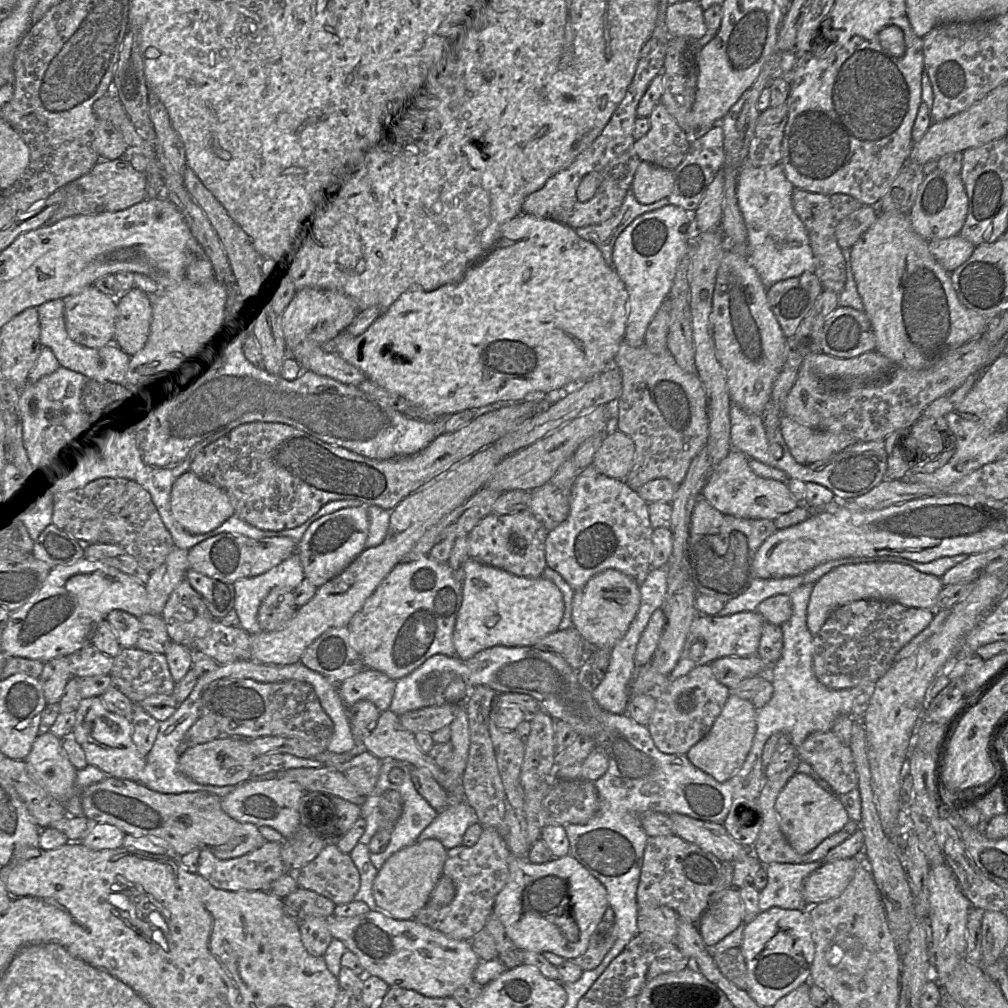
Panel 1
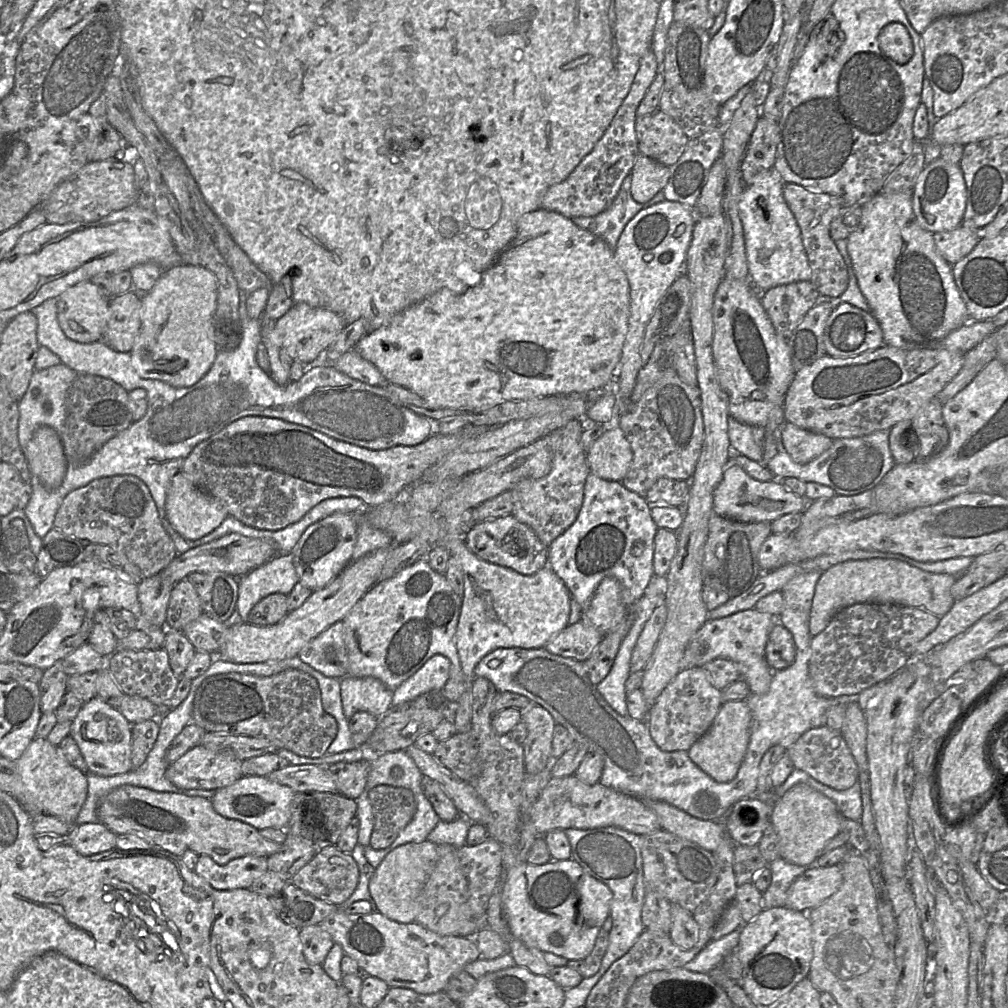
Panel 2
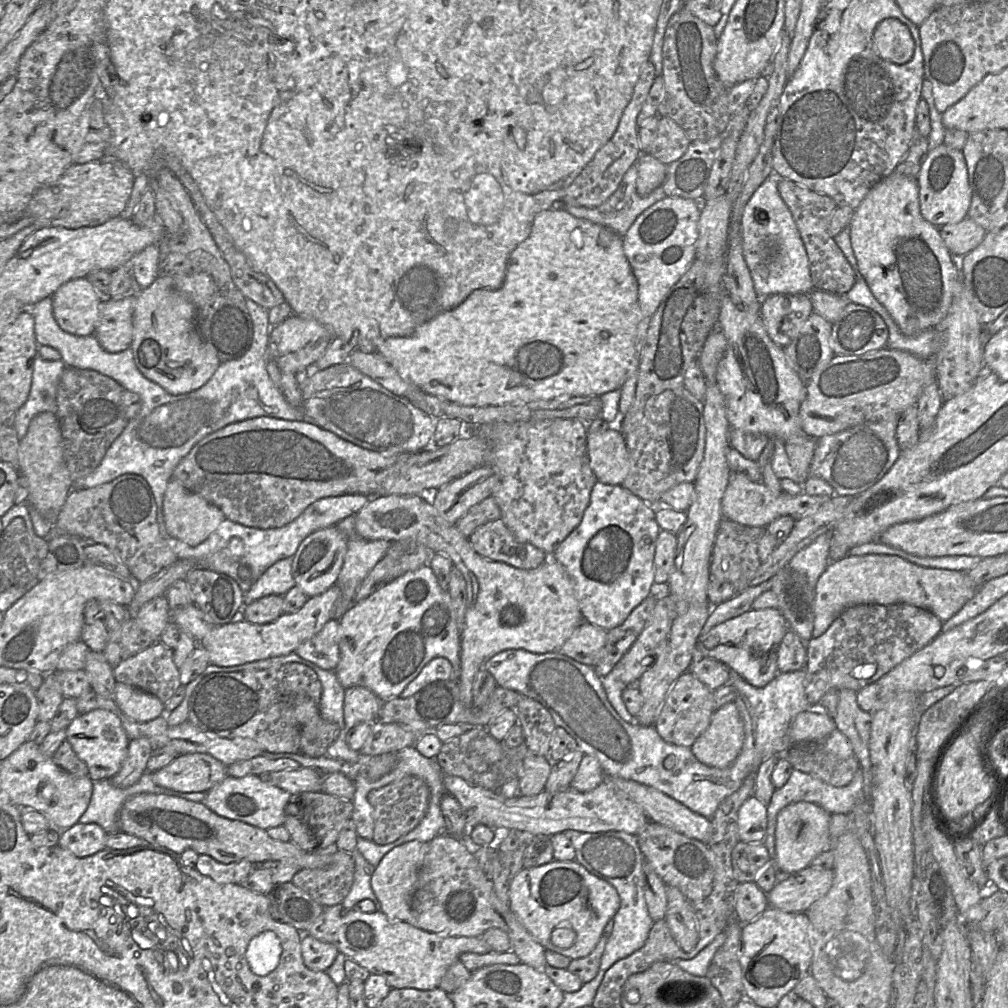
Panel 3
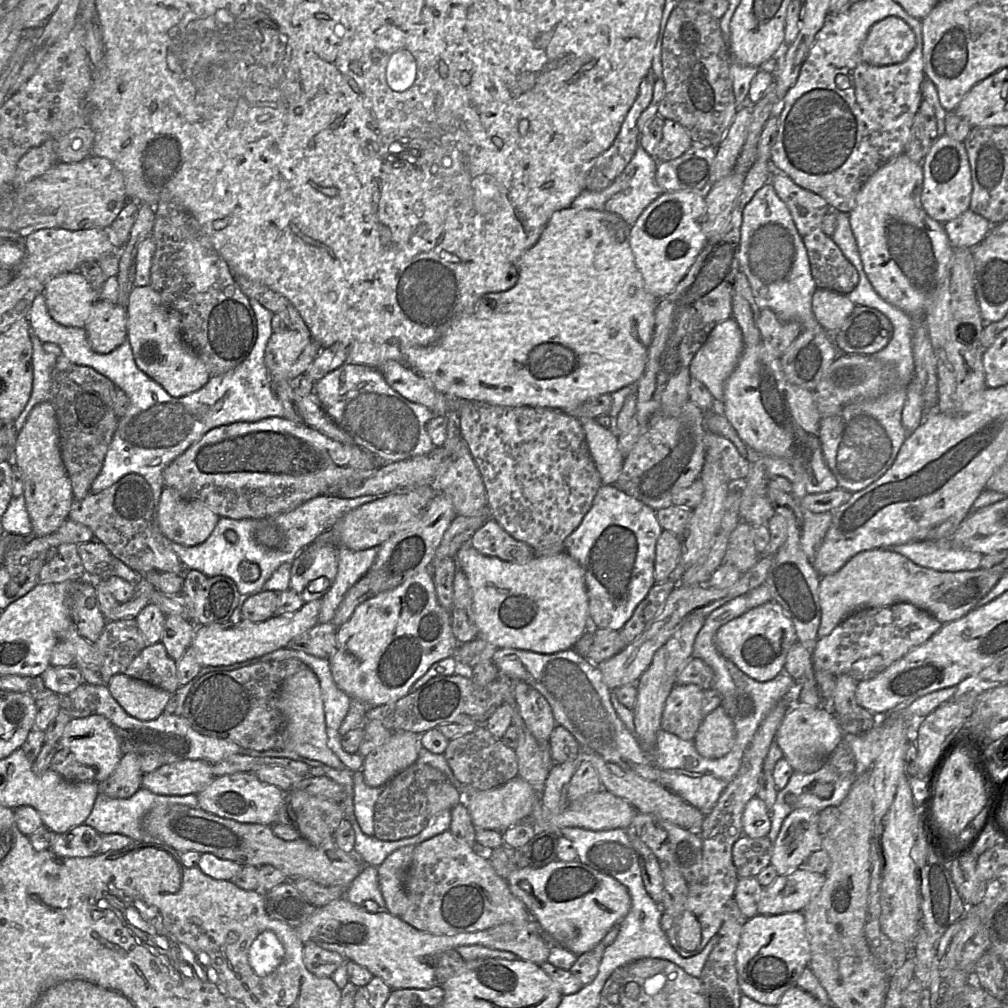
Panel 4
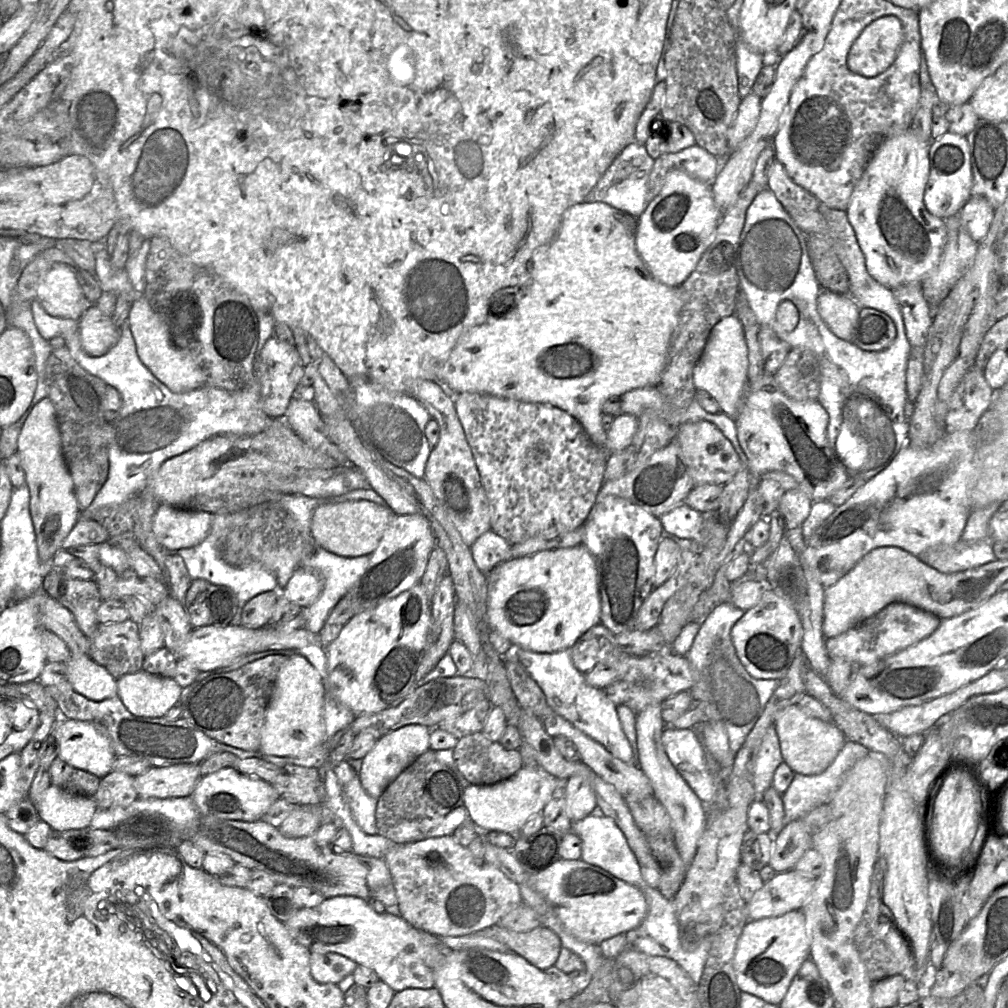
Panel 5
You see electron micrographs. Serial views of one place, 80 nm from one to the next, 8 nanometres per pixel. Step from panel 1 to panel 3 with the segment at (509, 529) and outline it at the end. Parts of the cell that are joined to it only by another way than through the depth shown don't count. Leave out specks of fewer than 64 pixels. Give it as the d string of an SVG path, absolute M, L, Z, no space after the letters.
M500 518L478 527L468 540L482 557L518 569L535 569L550 560L545 552L534 545L519 542Z

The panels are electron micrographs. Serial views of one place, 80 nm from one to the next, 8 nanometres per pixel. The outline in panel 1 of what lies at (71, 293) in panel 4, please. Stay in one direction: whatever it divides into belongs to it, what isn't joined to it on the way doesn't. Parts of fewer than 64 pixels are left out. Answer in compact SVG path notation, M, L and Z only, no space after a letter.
M90 285L65 297L63 301L65 326L73 341L89 348L100 348L113 343L117 319L117 300Z

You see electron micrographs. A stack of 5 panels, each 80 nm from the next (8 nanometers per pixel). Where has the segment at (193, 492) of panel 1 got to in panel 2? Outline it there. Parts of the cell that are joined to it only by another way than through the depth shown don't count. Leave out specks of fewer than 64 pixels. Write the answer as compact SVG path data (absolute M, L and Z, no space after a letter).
M178 472L170 481L166 511L172 527L187 540L197 540L214 531L229 515L219 499L198 489L182 472Z

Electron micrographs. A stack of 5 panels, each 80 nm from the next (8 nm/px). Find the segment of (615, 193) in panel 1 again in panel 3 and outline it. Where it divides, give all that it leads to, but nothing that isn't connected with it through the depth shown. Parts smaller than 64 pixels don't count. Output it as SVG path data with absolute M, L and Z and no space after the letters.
M651 60L642 67L634 86L631 99L620 117L617 129L610 140L602 146L582 172L566 189L561 205L572 207L596 208L602 205L618 188L624 174L635 164L642 153L638 139L637 117L654 82L655 68Z

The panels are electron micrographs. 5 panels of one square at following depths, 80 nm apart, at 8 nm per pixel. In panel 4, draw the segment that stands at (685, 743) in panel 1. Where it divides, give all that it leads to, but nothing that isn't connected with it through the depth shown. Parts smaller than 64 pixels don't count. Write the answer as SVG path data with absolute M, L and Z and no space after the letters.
M676 684L667 697L661 729L684 740L694 740L704 719L704 690L695 684Z

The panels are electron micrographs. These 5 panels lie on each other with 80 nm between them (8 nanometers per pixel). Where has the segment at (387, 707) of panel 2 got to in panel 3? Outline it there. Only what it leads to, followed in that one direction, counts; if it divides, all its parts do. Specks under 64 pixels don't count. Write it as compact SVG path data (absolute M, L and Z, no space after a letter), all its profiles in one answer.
M354 686L345 689L344 722L347 729L351 729L361 722L374 722L383 705L382 701L371 690Z

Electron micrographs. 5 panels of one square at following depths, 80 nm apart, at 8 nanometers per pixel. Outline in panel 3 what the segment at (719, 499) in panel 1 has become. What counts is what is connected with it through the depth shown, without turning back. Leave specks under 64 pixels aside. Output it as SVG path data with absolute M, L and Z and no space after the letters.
M730 473L727 488L721 500L723 519L737 522L741 525L766 528L776 518L792 516L795 520L808 515L824 504L829 496L809 496L805 493L790 495L773 494L762 482L752 481L741 473Z

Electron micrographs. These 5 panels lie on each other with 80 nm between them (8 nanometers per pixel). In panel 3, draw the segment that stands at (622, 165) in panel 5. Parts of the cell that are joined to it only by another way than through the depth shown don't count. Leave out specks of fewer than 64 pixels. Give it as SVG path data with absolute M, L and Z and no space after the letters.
M635 162L624 174L617 190L602 205L596 208L572 206L564 206L564 208L576 218L585 219L592 223L605 226L615 231L621 237L624 237L633 222L644 210L666 197L662 187L654 189L646 196L640 196L636 191L637 174L638 170Z

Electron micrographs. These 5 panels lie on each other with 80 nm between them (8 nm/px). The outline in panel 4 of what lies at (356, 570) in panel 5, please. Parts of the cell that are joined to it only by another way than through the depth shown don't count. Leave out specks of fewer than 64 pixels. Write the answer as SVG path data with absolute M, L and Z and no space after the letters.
M339 547L337 551L338 568L334 582L321 598L322 604L318 623L328 623L334 618L336 610L349 589L355 585L371 568L378 552L378 547L353 551Z

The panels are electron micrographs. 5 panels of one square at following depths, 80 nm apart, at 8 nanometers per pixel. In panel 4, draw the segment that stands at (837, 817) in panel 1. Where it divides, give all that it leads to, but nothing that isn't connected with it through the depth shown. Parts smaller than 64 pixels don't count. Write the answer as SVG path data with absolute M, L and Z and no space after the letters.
M809 808L792 811L783 821L772 846L770 864L778 875L805 867L809 855L821 849L818 812Z

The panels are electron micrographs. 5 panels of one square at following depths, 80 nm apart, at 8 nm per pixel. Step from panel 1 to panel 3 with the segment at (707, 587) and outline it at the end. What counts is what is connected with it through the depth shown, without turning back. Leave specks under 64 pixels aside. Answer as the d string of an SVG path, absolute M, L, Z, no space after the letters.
M722 519L716 533L716 538L710 562L710 580L717 579L729 582L736 593L746 590L755 577L761 564L758 556L758 544L766 532L764 527L751 527L737 522Z

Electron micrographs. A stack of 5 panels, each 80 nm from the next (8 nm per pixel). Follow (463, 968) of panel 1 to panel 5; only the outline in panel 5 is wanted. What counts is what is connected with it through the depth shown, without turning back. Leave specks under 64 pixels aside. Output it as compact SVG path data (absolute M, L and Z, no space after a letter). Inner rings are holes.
M353 896L325 898L316 907L300 908L284 925L311 953L337 953L373 970L395 992L435 986L434 971L425 961L420 931L401 916L377 913L369 901ZM495 925L476 934L494 938L505 944L511 952L523 957L542 971L555 965L561 950L559 937L545 926L518 933Z

